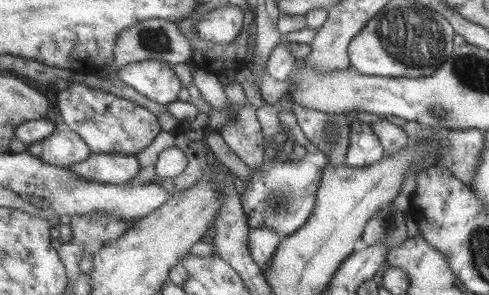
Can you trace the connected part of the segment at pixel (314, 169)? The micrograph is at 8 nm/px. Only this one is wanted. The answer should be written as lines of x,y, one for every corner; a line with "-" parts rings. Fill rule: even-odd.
284,110
280,118
284,125
290,127
293,139
297,141
298,145
305,147
307,153
302,158
293,158
286,162
273,158
265,161
261,169
252,171
244,194
244,202
249,214
251,230
262,225
283,237
289,237
292,233
298,232
298,229
301,229
302,225
305,225
306,221
309,221
309,217
313,215
322,175
330,161
328,161
328,154
322,153
300,129
294,112

